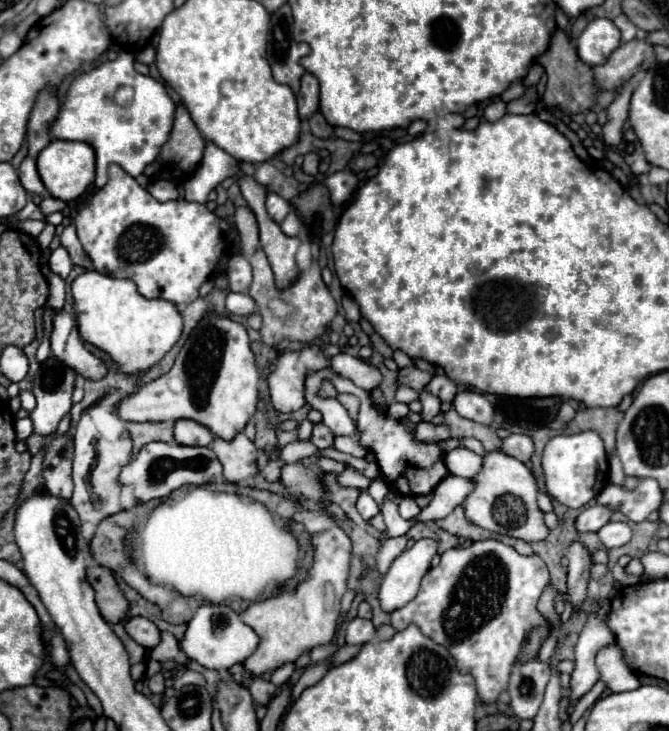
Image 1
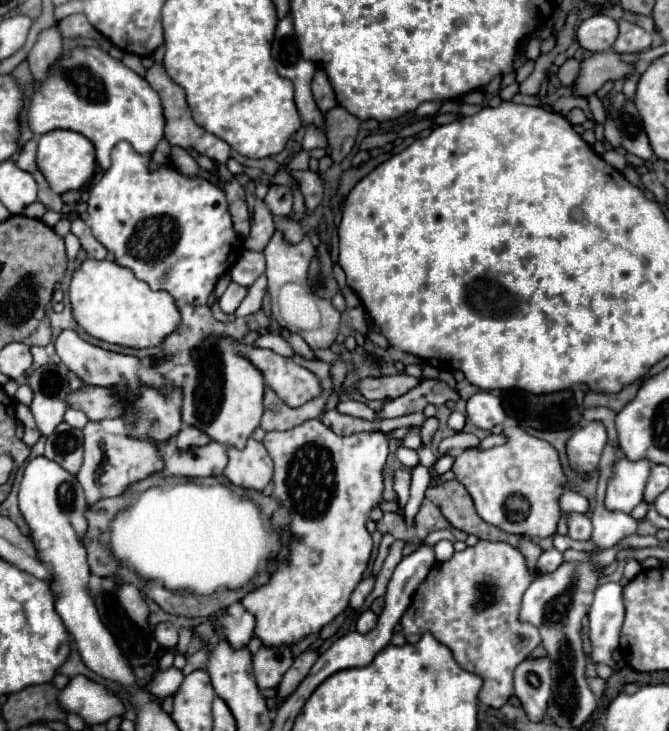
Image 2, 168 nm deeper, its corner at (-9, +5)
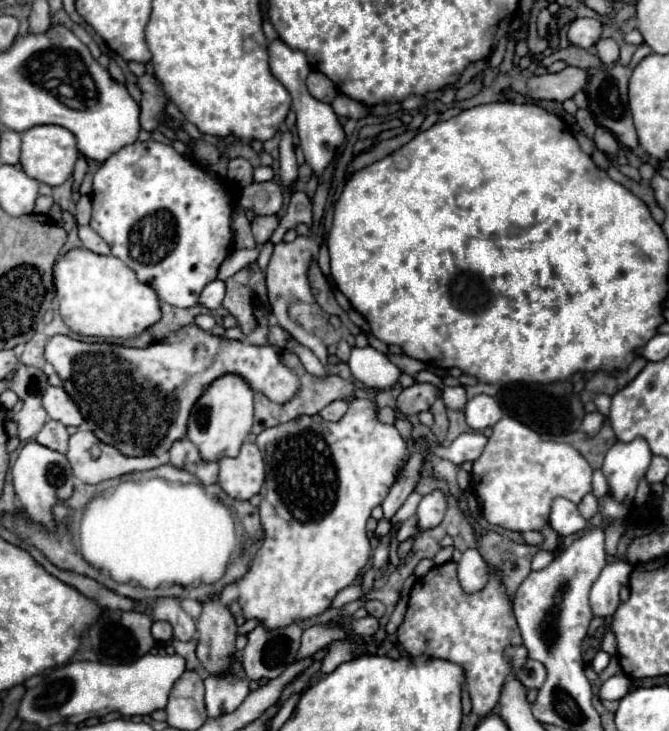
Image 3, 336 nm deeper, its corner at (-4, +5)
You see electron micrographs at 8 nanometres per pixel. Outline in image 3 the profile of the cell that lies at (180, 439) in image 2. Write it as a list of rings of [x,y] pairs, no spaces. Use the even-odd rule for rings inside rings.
[[[181,439],[173,443],[173,447],[169,449],[169,457],[171,457],[171,465],[177,469],[191,469],[201,461],[199,449],[189,439]]]

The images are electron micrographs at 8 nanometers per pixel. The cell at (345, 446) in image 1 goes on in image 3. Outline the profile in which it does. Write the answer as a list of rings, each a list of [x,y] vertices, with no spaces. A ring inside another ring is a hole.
[[[415,383],[409,389],[403,389],[403,393],[397,399],[397,409],[403,415],[415,415],[421,411],[427,411],[433,401],[437,399],[437,387],[431,383]]]

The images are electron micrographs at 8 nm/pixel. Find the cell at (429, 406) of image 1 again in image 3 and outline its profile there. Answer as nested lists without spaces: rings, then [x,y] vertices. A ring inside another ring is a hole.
[[[413,455],[411,459],[409,459],[409,463],[407,463],[407,467],[405,467],[405,471],[403,471],[403,475],[397,479],[397,483],[391,487],[391,491],[389,491],[389,495],[385,497],[385,501],[383,501],[383,505],[381,505],[381,509],[383,509],[383,519],[385,521],[391,521],[391,517],[395,515],[395,511],[405,503],[405,499],[413,493],[413,489],[415,489],[415,479],[417,479],[417,475],[419,475],[419,471],[421,471],[421,455]]]

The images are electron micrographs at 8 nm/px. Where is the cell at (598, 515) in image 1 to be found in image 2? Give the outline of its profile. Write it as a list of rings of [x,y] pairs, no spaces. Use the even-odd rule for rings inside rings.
[[[622,457],[614,467],[614,477],[608,481],[604,507],[608,511],[632,513],[632,509],[642,501],[642,491],[650,469],[652,463],[646,459],[628,461],[626,457]]]

